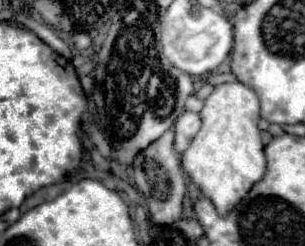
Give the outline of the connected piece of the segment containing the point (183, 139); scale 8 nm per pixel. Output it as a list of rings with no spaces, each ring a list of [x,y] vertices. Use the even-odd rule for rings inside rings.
[[[184,111],[182,117],[178,117],[176,125],[174,125],[174,133],[176,133],[176,141],[174,141],[174,147],[178,153],[184,153],[190,145],[190,141],[194,139],[194,135],[198,133],[202,121],[198,117],[198,113],[194,111]]]

